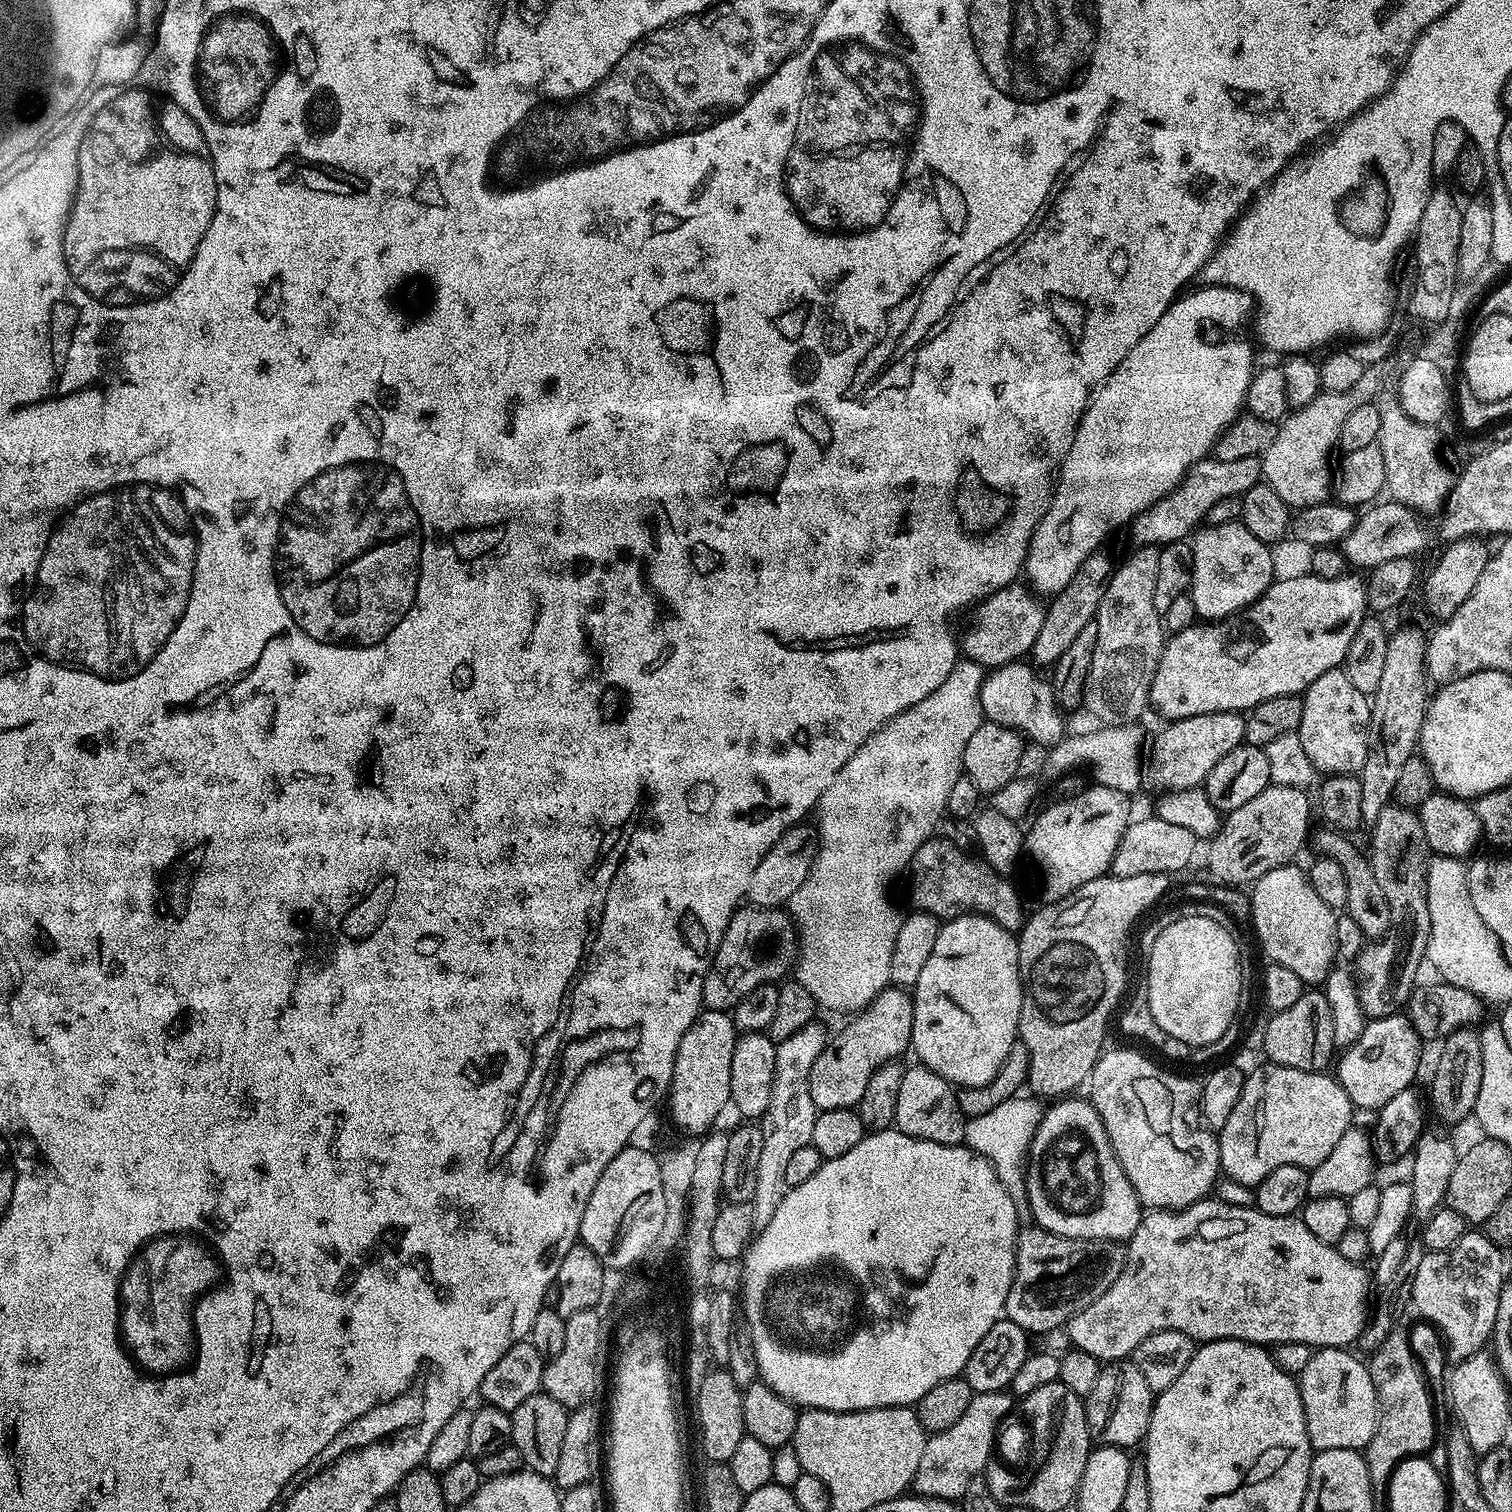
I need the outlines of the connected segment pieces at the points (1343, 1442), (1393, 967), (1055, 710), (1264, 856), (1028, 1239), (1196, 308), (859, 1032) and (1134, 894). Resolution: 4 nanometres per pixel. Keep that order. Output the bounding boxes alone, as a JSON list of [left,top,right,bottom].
[[1298,1347,1378,1452],[1358,802,1430,1018],[980,662,1066,750],[1208,783,1314,886],[1004,1226,1128,1332],[1023,284,1254,594],[810,988,912,1111],[1018,873,1169,1098]]

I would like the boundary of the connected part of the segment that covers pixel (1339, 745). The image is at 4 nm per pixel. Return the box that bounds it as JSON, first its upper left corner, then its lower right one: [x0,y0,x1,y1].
[1299,667,1372,776]

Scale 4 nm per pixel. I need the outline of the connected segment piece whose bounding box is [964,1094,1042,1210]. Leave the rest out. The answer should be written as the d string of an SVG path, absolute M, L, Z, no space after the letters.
M1017 1094L1006 1102L1000 1103L999 1106L994 1106L994 1110L990 1110L987 1114L971 1117L964 1125L964 1144L991 1162L994 1166L994 1174L998 1174L1002 1186L1006 1186L1010 1198L1014 1198L1016 1207L1020 1210L1027 1209L1028 1206L1028 1193L1024 1191L1024 1177L1032 1139L1036 1137L1040 1125L1042 1115L1040 1104L1039 1099Z

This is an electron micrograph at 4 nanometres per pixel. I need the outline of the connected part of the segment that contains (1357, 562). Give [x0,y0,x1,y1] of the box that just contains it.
[1342,502,1428,570]

